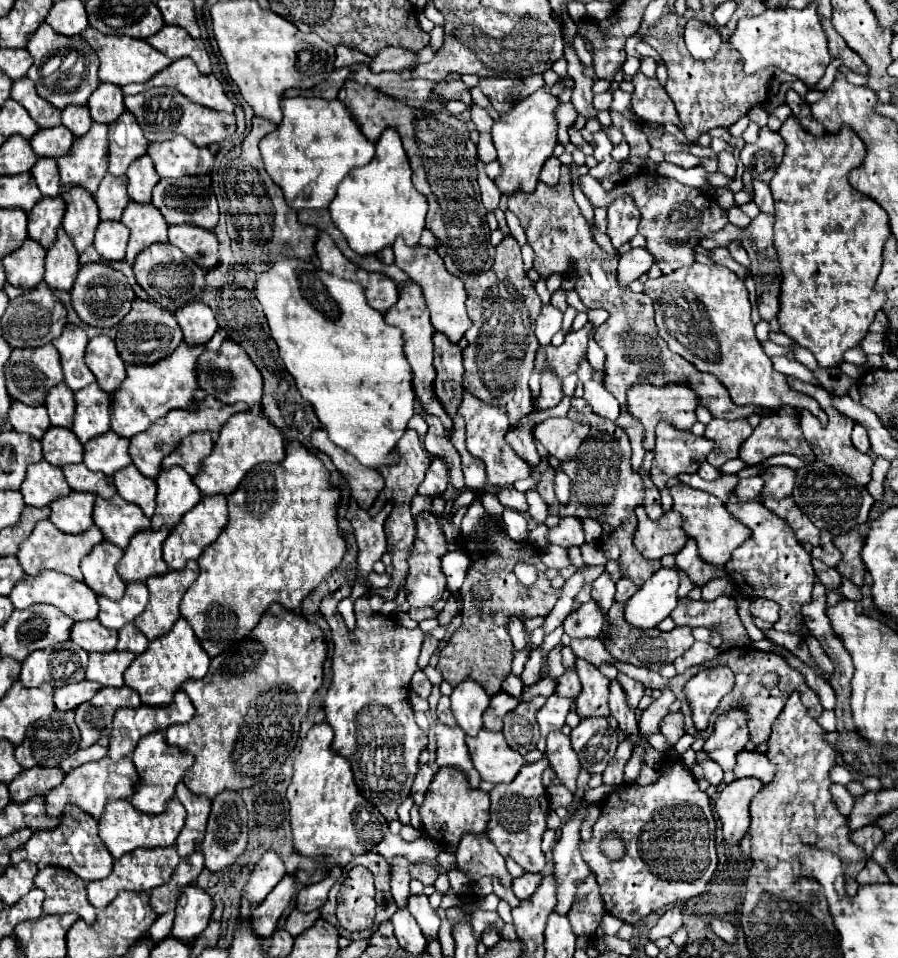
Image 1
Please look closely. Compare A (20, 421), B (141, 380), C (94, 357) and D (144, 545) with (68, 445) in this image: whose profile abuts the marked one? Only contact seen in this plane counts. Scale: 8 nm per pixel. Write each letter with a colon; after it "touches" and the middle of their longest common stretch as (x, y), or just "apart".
A: touches (44, 432)
B: apart
C: apart
D: apart

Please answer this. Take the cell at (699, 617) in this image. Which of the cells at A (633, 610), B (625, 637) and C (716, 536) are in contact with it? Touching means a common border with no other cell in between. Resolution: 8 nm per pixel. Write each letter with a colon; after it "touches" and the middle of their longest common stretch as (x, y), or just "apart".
A: touches (674, 608)
B: touches (684, 625)
C: apart

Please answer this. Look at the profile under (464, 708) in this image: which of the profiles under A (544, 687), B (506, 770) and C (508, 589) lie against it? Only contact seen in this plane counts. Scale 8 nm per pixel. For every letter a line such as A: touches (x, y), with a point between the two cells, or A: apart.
A: apart
B: touches (476, 734)
C: touches (477, 684)

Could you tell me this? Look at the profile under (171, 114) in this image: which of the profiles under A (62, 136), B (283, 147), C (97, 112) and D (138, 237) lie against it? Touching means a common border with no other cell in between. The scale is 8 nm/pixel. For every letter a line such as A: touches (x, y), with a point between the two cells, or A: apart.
A: apart
B: apart
C: touches (124, 103)
D: apart

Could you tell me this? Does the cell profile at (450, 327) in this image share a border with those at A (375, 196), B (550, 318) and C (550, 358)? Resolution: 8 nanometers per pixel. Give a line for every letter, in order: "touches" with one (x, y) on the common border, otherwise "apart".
A: touches (404, 241)
B: apart
C: apart

